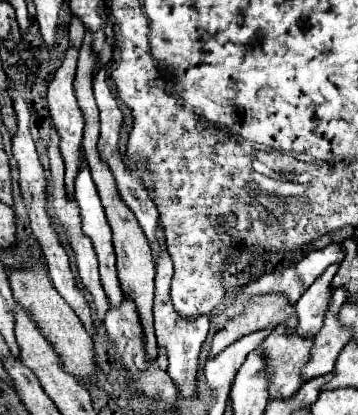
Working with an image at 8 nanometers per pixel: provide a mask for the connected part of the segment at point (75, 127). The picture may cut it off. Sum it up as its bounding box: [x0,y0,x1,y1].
[48,16,86,198]

